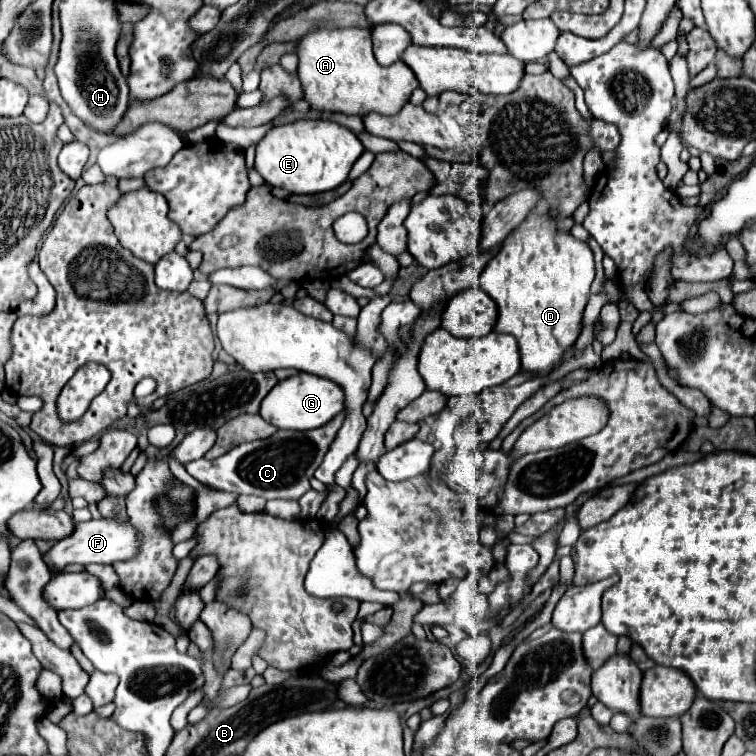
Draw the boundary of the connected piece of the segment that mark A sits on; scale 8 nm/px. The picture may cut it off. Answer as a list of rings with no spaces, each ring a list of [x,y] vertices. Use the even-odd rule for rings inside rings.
[[[363,28],[317,30],[317,32],[313,32],[313,34],[303,36],[303,38],[299,40],[299,68],[297,68],[297,72],[299,72],[299,78],[301,78],[301,82],[303,82],[303,100],[309,102],[311,110],[317,110],[317,112],[339,112],[339,114],[349,114],[349,116],[351,116],[351,114],[357,114],[357,116],[361,116],[361,118],[367,116],[367,114],[371,114],[371,112],[389,114],[389,116],[391,116],[391,114],[397,114],[397,112],[409,102],[413,90],[419,86],[415,74],[411,72],[409,66],[405,66],[405,62],[395,62],[395,64],[391,64],[391,66],[381,66],[381,64],[375,60],[375,56],[373,56],[373,46],[371,46],[371,32],[369,32],[369,30],[363,30]]]

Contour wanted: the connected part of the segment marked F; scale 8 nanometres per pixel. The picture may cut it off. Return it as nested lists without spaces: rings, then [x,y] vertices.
[[[99,518],[99,520],[89,520],[89,522],[77,524],[67,538],[55,542],[43,554],[43,560],[57,574],[69,564],[81,564],[81,566],[85,566],[85,564],[115,564],[117,560],[133,558],[137,554],[137,550],[139,550],[137,530],[129,522]]]

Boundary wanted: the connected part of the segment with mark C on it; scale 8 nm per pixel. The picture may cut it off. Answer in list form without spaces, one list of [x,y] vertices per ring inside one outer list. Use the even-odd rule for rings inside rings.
[[[345,412],[337,414],[331,422],[315,430],[307,430],[307,432],[277,430],[273,436],[265,440],[255,440],[255,442],[245,442],[235,446],[215,462],[205,458],[187,462],[185,470],[199,482],[209,484],[217,490],[263,496],[265,500],[271,500],[271,498],[299,500],[307,490],[311,490],[309,480],[313,478],[313,472],[323,462],[323,456],[333,444],[343,420],[345,420]],[[277,444],[279,444],[279,452],[277,452]]]

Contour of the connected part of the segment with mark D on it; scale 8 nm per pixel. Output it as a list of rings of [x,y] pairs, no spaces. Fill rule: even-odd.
[[[529,214],[529,218],[511,232],[501,248],[501,254],[481,272],[481,290],[489,294],[499,310],[495,332],[513,334],[521,348],[521,370],[547,376],[561,360],[563,354],[577,342],[583,330],[583,310],[589,300],[589,288],[595,278],[595,264],[591,248],[567,232],[557,232],[555,220],[549,222],[545,214]]]

